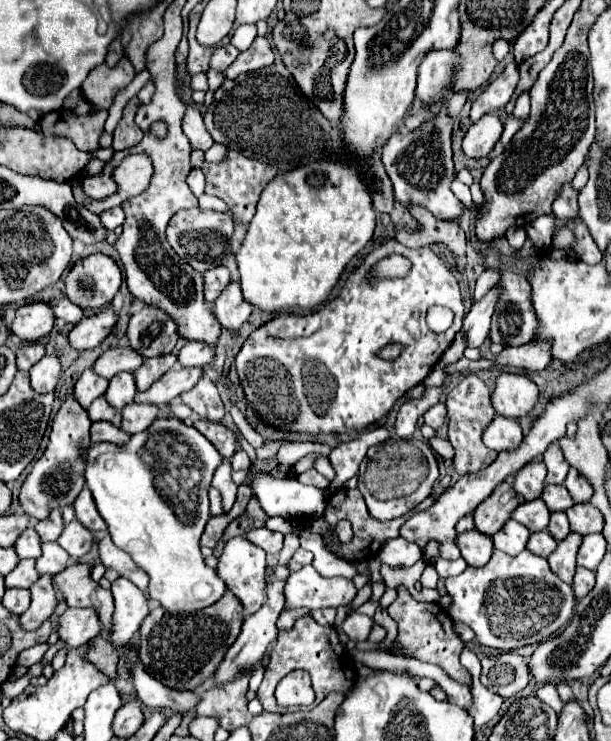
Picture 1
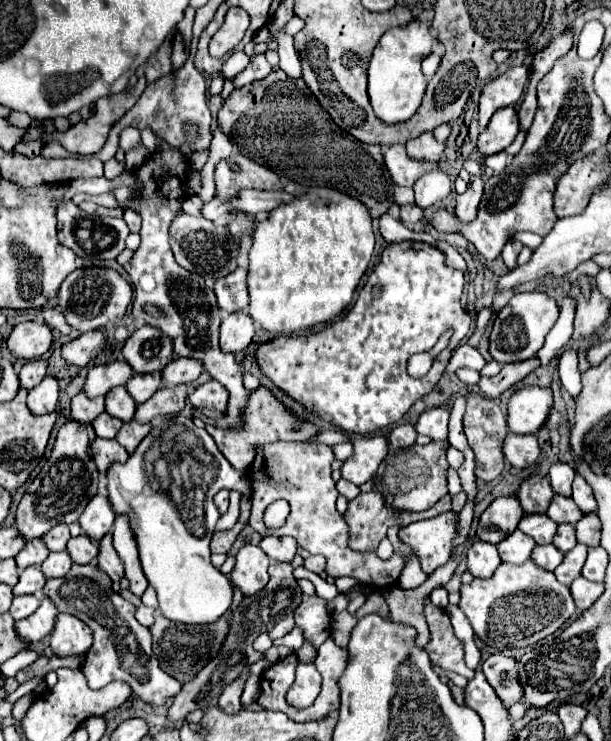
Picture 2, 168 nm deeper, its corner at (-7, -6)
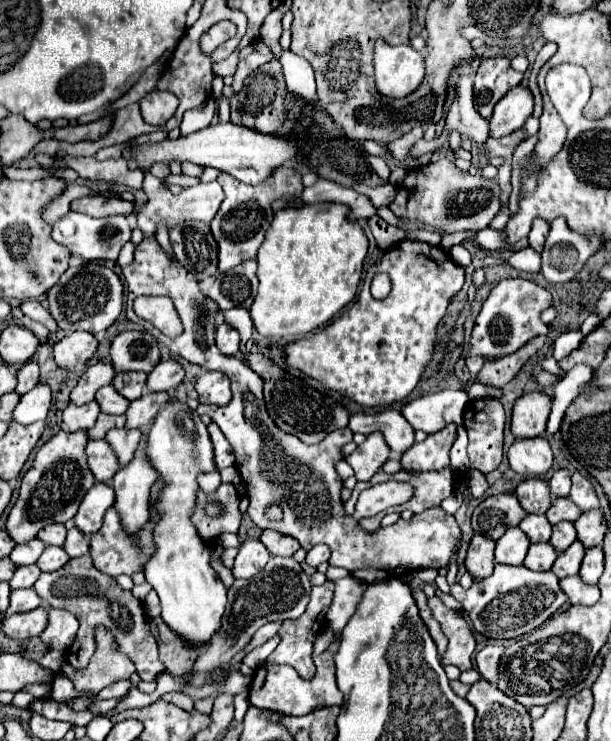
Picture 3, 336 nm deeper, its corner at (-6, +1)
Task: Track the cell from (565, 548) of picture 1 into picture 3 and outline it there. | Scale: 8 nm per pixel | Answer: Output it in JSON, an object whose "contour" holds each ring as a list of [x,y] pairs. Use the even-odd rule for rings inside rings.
{"contour":[[[575,541],[569,549],[565,549],[563,553],[559,553],[559,557],[557,557],[557,561],[553,563],[551,571],[553,571],[559,579],[577,575],[577,573],[579,573],[579,565],[581,565],[583,555],[585,555],[585,547],[583,547],[583,543]]]}

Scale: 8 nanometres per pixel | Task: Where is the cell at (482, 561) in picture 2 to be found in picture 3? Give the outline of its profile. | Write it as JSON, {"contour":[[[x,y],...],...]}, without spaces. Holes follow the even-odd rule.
{"contour":[[[475,535],[469,543],[467,549],[467,559],[465,559],[465,569],[473,579],[483,579],[493,573],[495,561],[493,561],[493,549],[495,541],[483,535]]]}

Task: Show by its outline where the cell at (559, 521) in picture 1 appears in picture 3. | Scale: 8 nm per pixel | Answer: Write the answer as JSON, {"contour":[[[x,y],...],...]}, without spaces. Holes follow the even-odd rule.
{"contour":[[[561,521],[559,525],[553,527],[553,535],[551,535],[551,541],[549,541],[549,543],[553,545],[553,549],[555,549],[557,553],[561,553],[561,551],[565,551],[575,539],[577,539],[577,537],[575,537],[575,527],[573,527],[573,523]]]}

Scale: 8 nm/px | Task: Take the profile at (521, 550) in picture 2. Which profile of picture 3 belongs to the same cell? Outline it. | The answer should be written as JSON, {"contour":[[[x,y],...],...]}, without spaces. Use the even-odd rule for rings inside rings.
{"contour":[[[511,527],[497,541],[497,547],[495,547],[495,563],[503,563],[503,565],[523,565],[523,559],[527,555],[527,549],[529,549],[527,535],[521,529]]]}

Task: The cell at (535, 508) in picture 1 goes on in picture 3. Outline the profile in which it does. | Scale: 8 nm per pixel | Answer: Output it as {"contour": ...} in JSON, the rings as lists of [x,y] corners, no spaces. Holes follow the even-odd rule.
{"contour":[[[527,515],[519,523],[519,529],[529,537],[531,543],[547,543],[551,537],[551,523],[545,515]]]}

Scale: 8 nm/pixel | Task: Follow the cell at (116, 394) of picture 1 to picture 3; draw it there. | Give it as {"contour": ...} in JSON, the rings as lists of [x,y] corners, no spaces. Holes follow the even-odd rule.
{"contour":[[[107,385],[107,387],[101,387],[97,393],[95,393],[95,401],[99,403],[99,409],[101,413],[107,413],[107,415],[123,415],[129,407],[129,401],[125,397],[121,397],[115,389],[111,389],[113,385]]]}

